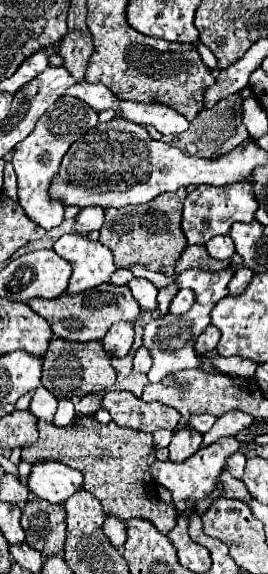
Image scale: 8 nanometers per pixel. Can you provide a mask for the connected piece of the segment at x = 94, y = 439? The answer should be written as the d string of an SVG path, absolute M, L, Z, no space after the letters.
M78 416L64 428L56 428L52 422L38 420L38 430L40 438L32 446L22 448L24 462L34 464L38 460L56 460L76 468L84 474L84 490L100 500L106 514L114 514L120 520L146 518L162 534L168 534L174 528L178 510L174 504L158 500L158 490L150 474L150 466L156 462L152 434L122 428L116 422L100 424L94 416Z

